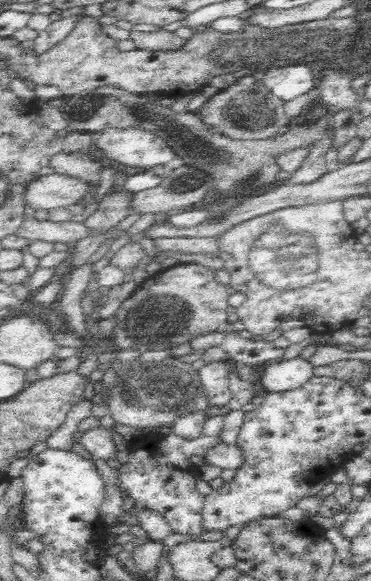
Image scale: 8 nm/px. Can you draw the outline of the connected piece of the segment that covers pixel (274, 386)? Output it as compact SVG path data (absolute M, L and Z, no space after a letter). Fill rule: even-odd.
M300 357L287 362L264 366L261 383L266 392L276 392L280 389L291 390L304 385L308 379L315 376L314 366L309 360Z

